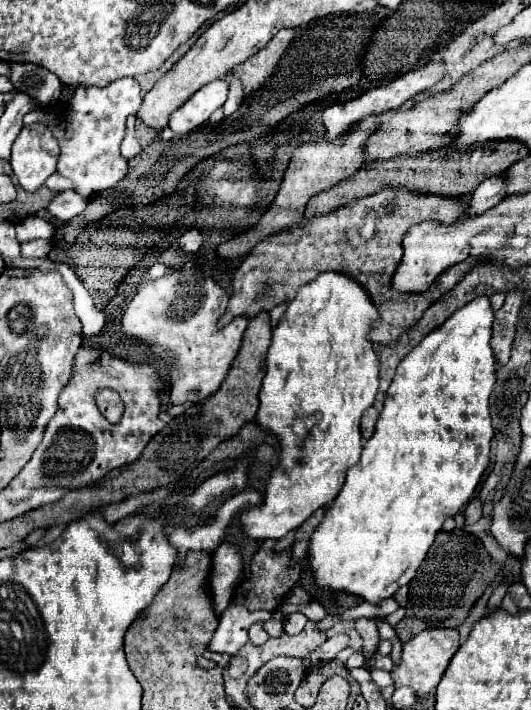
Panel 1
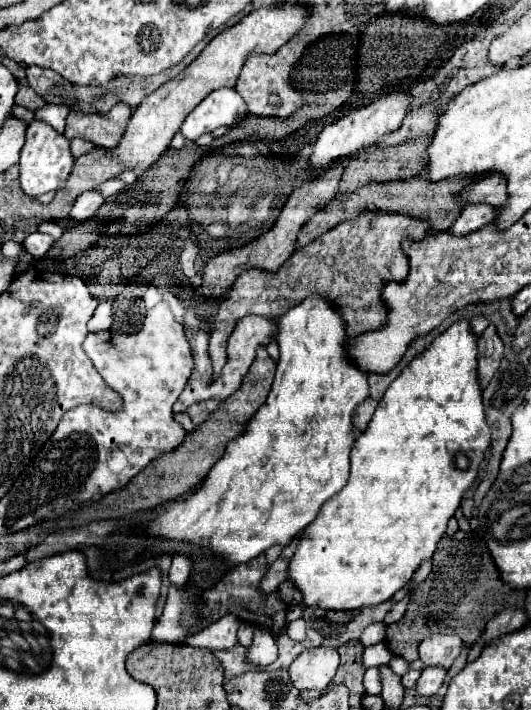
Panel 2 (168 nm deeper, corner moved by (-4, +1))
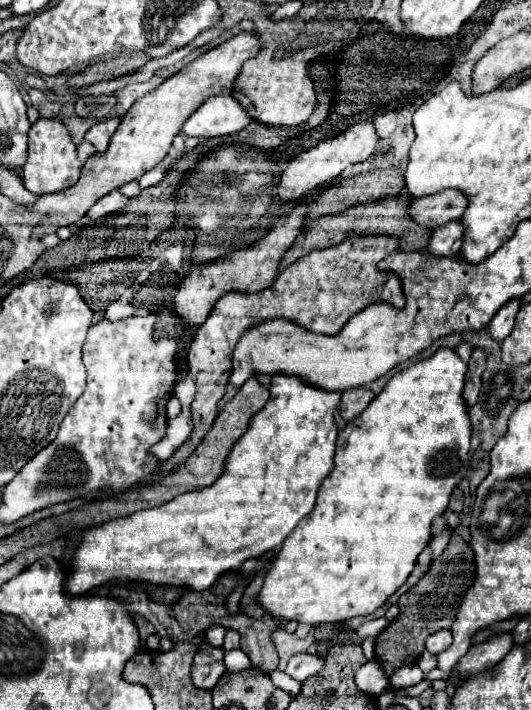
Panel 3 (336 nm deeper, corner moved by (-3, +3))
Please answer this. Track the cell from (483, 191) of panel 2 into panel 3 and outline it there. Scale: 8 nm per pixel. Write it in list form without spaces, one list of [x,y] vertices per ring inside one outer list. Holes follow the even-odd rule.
[[[445,189],[437,195],[411,199],[407,215],[415,223],[419,223],[427,229],[437,229],[443,223],[455,221],[459,215],[463,215],[465,207],[467,207],[467,199],[461,191]]]

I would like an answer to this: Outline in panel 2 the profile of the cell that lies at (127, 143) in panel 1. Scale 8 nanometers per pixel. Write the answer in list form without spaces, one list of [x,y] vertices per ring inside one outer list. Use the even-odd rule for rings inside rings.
[[[124,103],[114,105],[106,117],[96,115],[96,113],[88,115],[84,111],[70,111],[66,119],[64,137],[66,139],[82,137],[100,147],[116,149],[124,137],[130,115],[132,115],[132,109]]]

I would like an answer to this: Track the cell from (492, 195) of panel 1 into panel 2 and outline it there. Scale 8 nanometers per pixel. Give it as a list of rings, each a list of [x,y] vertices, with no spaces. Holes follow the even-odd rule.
[[[466,205],[456,219],[456,223],[450,227],[454,235],[464,235],[476,229],[482,229],[496,217],[496,209],[492,205]]]

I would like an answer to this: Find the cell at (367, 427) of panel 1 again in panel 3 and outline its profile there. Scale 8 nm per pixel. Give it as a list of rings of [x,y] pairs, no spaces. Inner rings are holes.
[[[355,387],[347,389],[341,393],[341,403],[339,403],[339,413],[345,421],[353,421],[361,411],[373,401],[373,393],[367,387]]]

